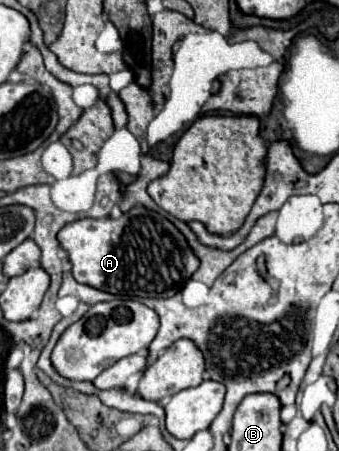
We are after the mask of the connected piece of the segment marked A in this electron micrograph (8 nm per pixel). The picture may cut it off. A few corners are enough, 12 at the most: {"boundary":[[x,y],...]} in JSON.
{"boundary":[[132,207],[56,237],[78,283],[172,297],[200,265],[164,215]]}

